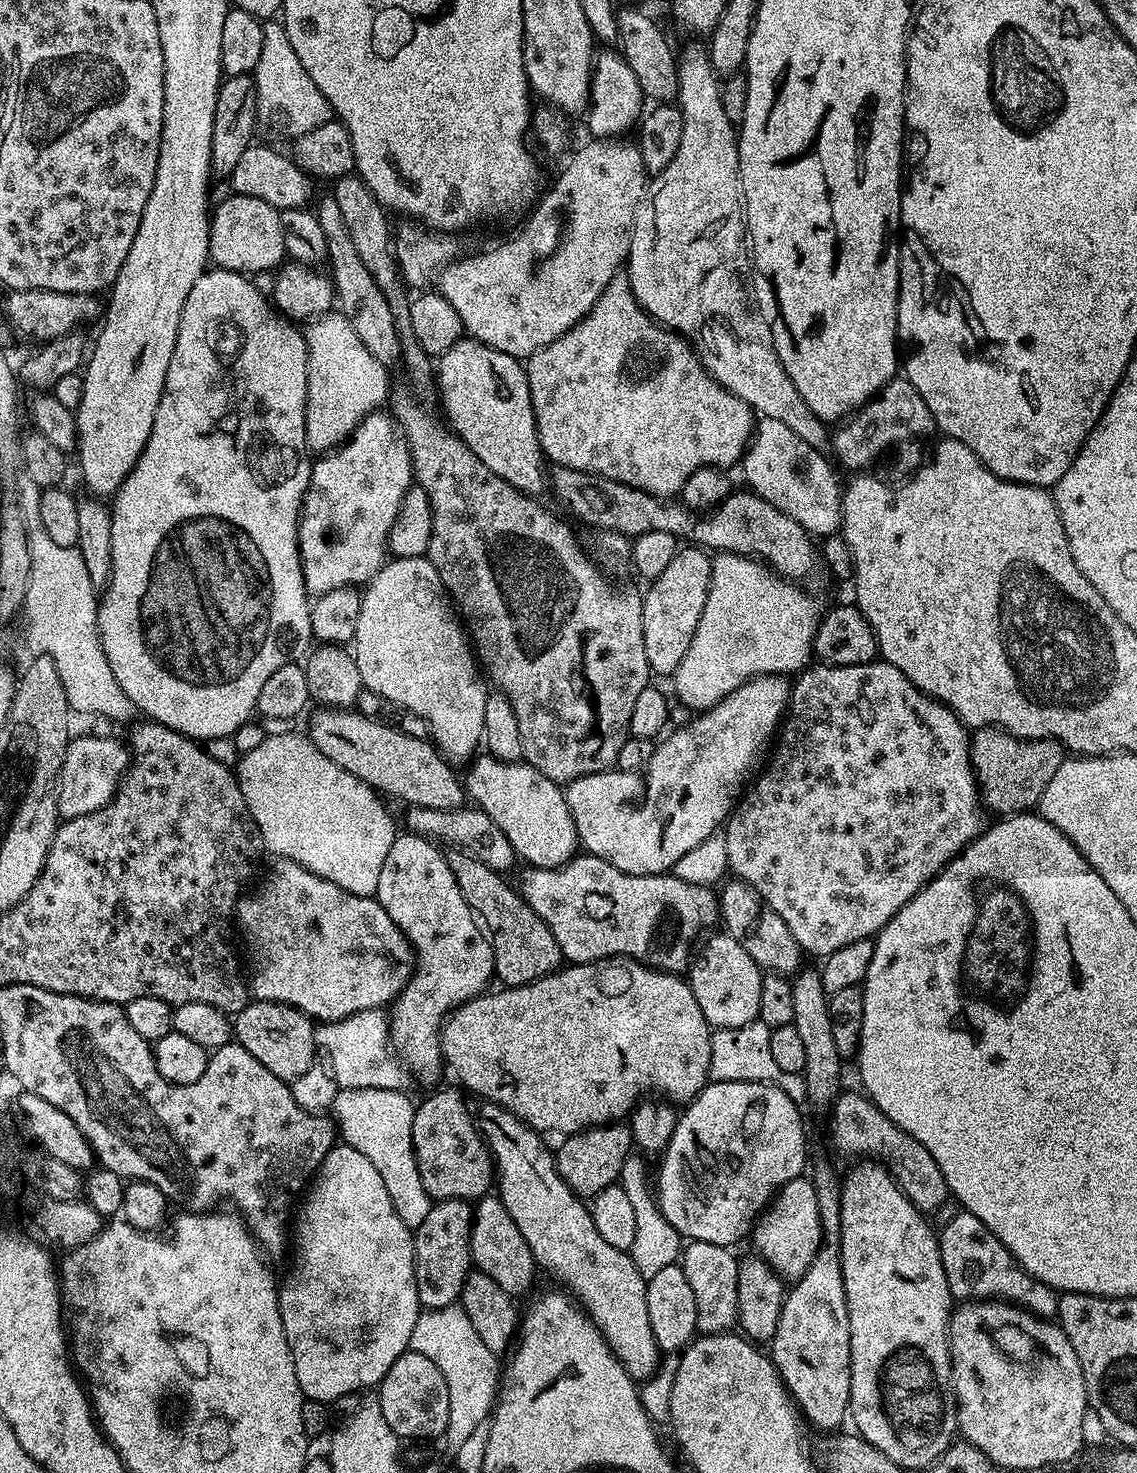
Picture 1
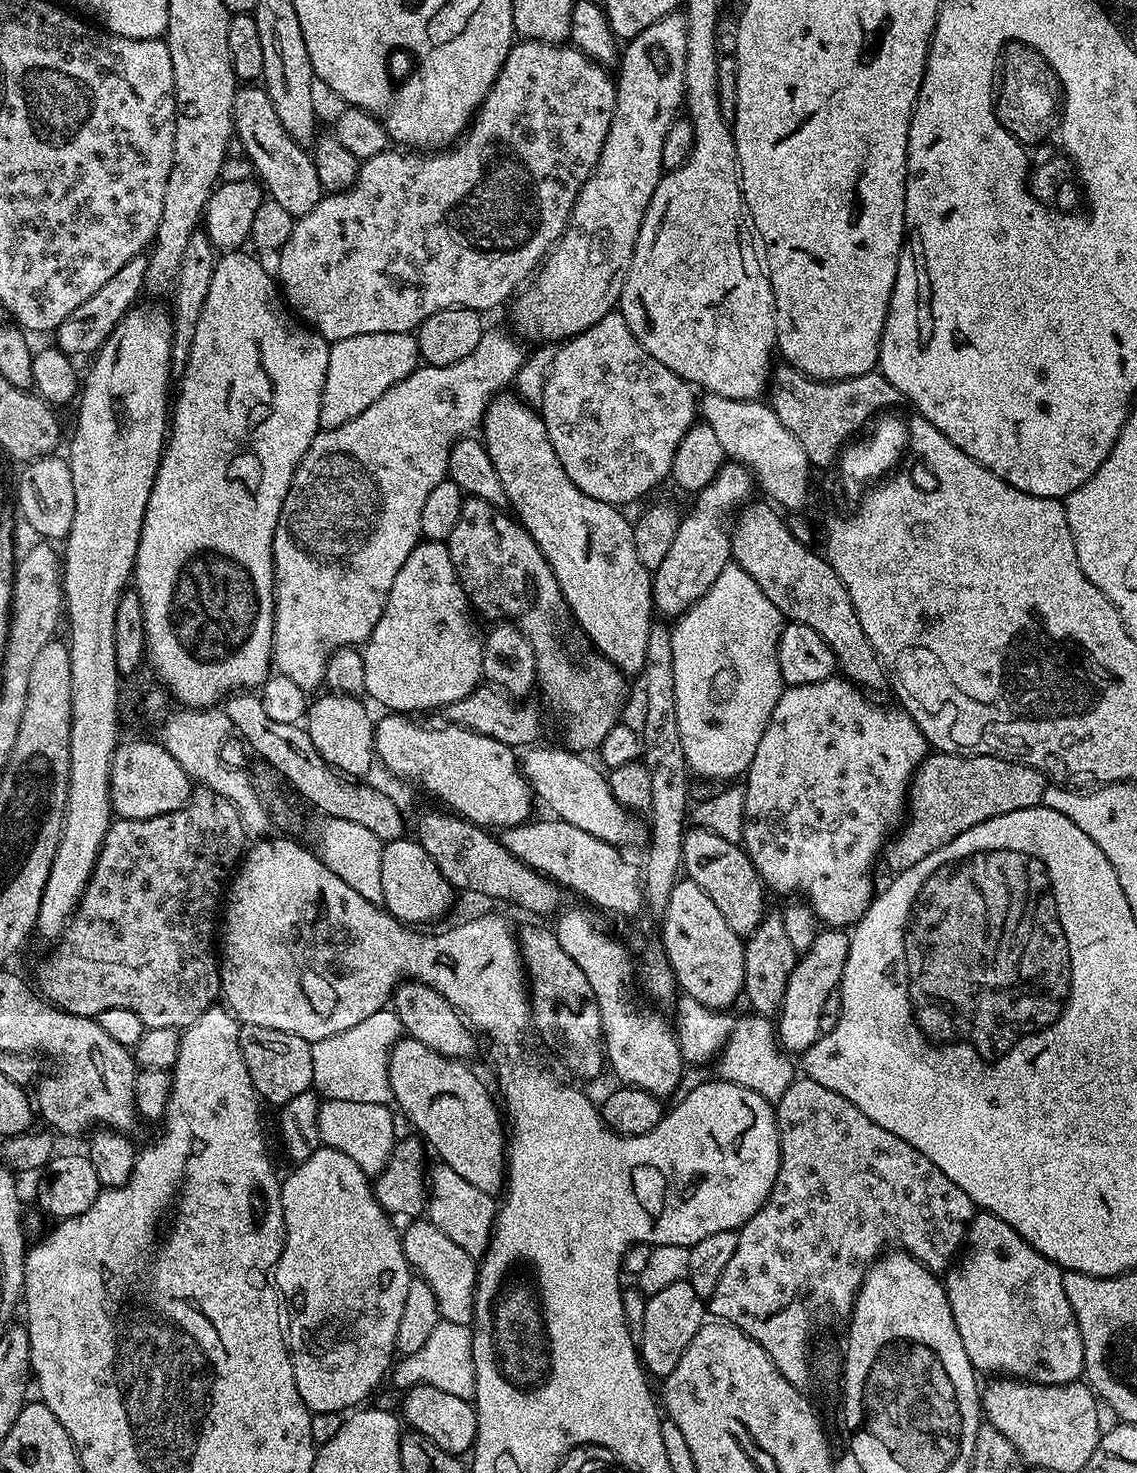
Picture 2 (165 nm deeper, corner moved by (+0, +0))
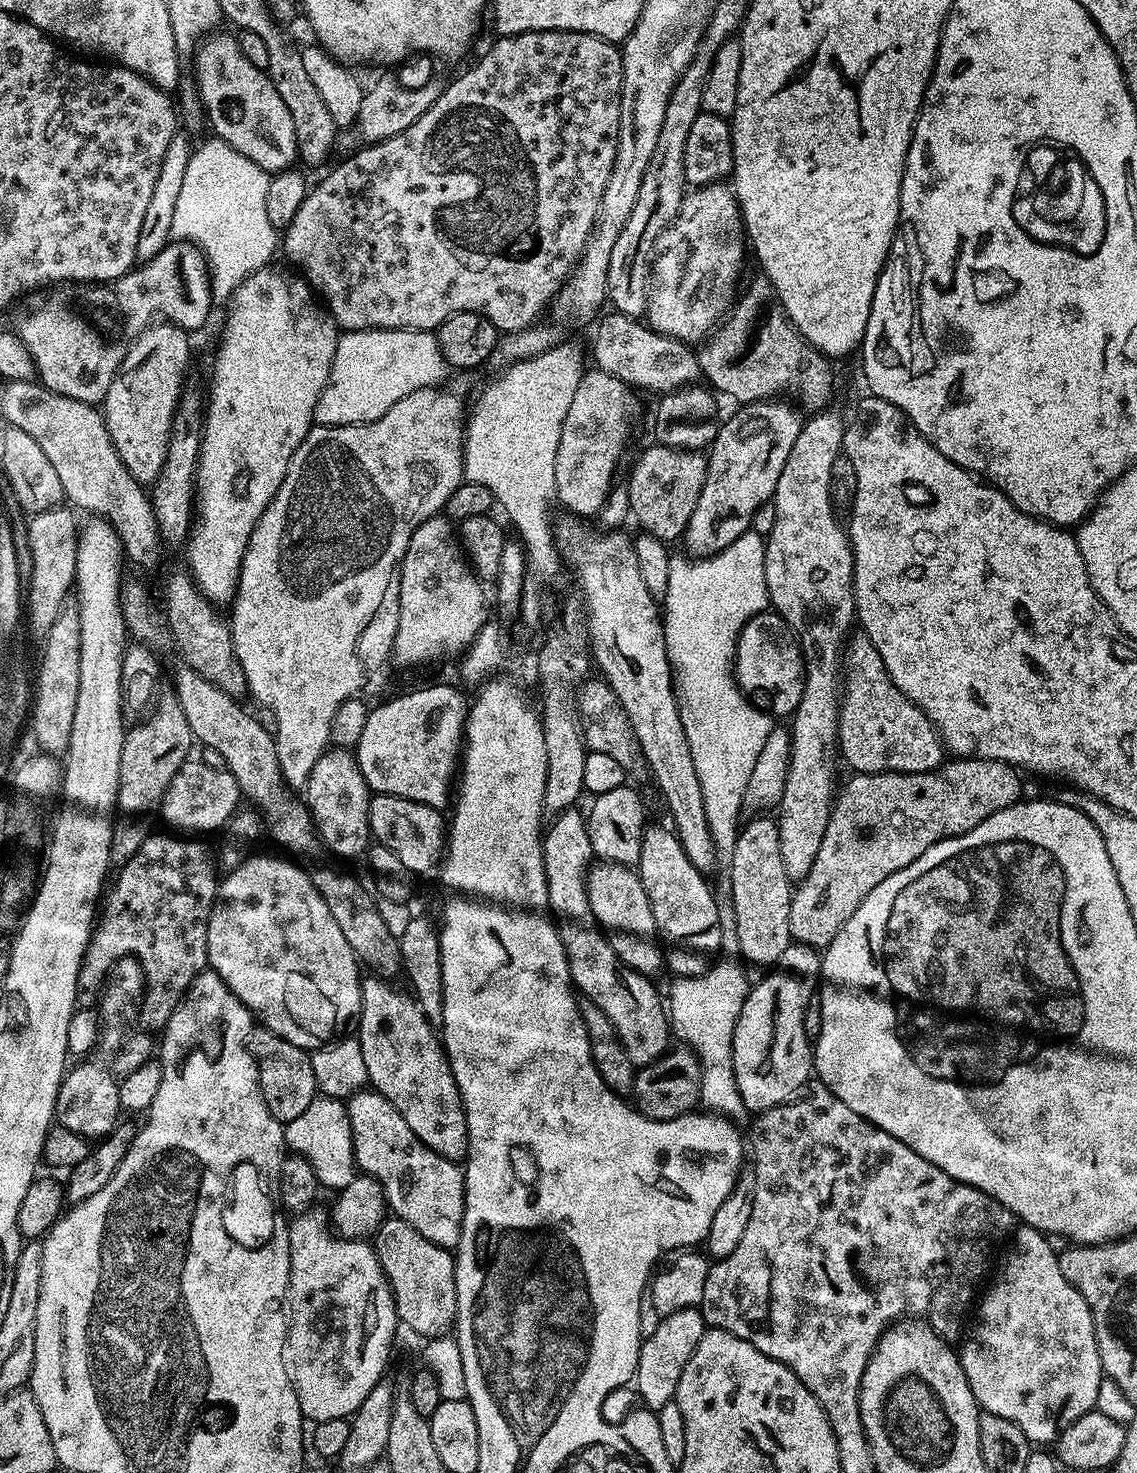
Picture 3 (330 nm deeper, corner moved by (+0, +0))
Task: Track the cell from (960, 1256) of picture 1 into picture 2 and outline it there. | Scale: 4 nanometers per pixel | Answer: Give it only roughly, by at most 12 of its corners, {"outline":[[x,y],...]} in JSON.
{"outline":[[983,1210],[947,1269],[977,1373],[1084,1376],[1064,1272]]}

